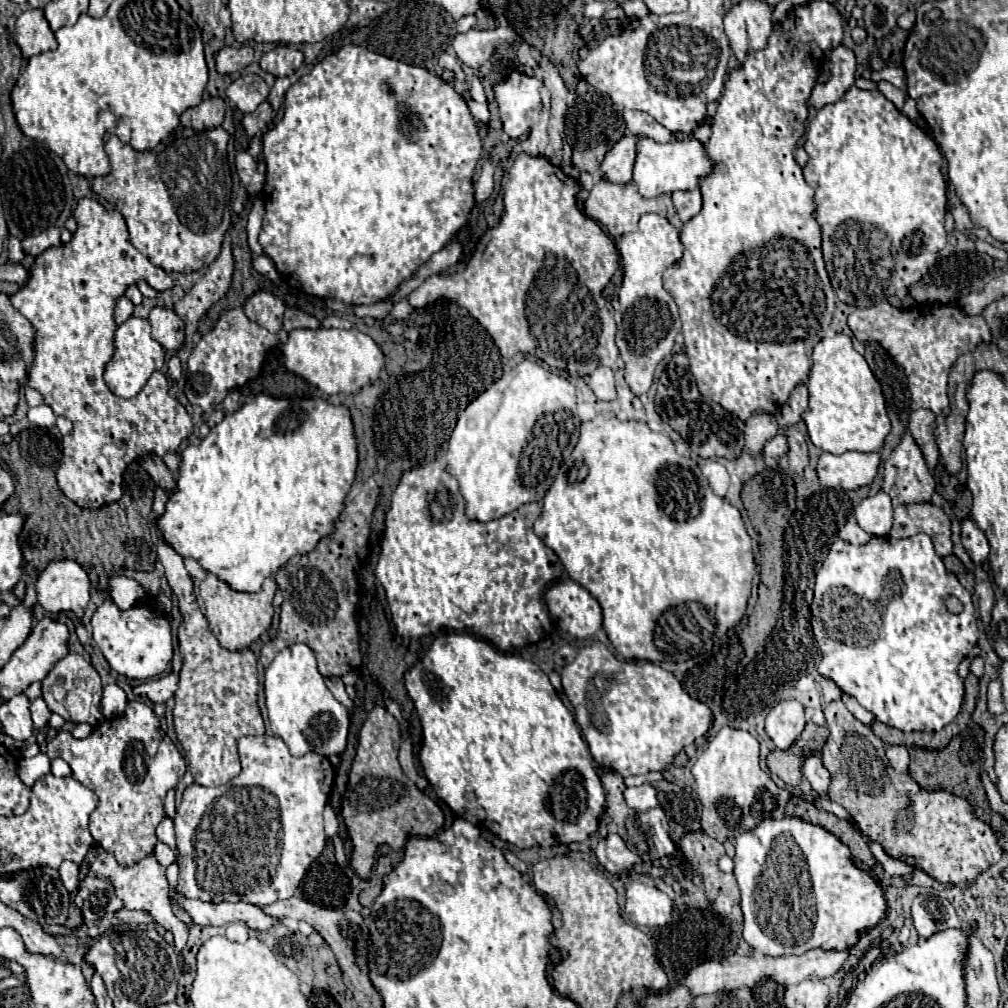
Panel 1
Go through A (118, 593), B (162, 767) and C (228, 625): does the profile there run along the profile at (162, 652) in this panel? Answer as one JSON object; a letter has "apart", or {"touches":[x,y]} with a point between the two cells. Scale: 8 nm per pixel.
{"A":{"touches":[125,609]},"B":"apart","C":"apart"}

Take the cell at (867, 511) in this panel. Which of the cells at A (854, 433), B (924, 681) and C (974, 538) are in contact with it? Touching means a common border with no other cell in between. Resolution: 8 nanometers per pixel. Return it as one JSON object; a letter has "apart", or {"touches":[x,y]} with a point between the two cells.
{"A":"apart","B":{"touches":[880,536]},"C":"apart"}

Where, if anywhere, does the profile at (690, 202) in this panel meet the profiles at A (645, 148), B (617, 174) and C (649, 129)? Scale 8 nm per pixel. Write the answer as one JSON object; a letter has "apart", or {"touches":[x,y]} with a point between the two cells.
{"A":{"touches":[684,190]},"B":"apart","C":"apart"}

